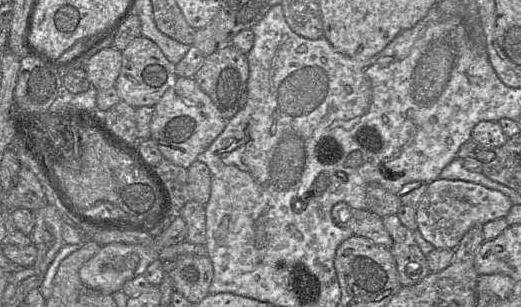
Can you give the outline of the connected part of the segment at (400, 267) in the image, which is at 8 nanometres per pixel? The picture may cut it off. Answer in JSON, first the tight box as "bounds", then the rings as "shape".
{"bounds":[382,215,430,286],"shape":[[[397,215],[382,217],[382,221],[393,240],[390,252],[395,259],[401,285],[411,286],[418,283],[430,270],[426,256],[415,241],[413,231],[404,226]]]}

